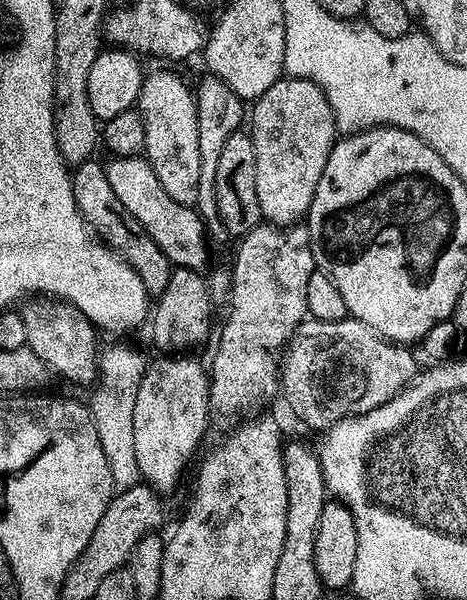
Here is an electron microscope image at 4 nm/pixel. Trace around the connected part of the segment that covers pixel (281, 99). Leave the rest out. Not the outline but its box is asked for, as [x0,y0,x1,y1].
[248,75,336,227]

